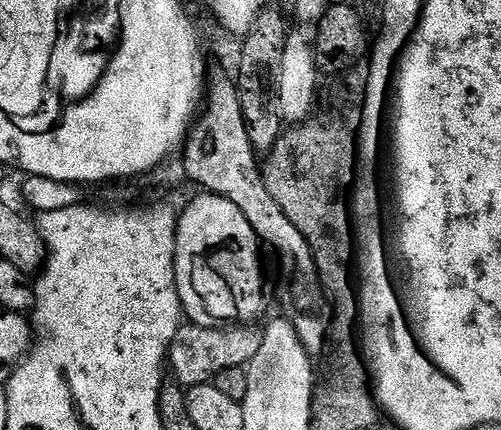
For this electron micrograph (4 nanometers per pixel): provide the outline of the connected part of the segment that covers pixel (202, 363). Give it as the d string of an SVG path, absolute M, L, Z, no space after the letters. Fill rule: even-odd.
M181 324L170 346L170 369L176 372L175 380L181 386L207 385L215 382L216 376L226 367L248 366L262 347L263 332L256 327L212 327Z

